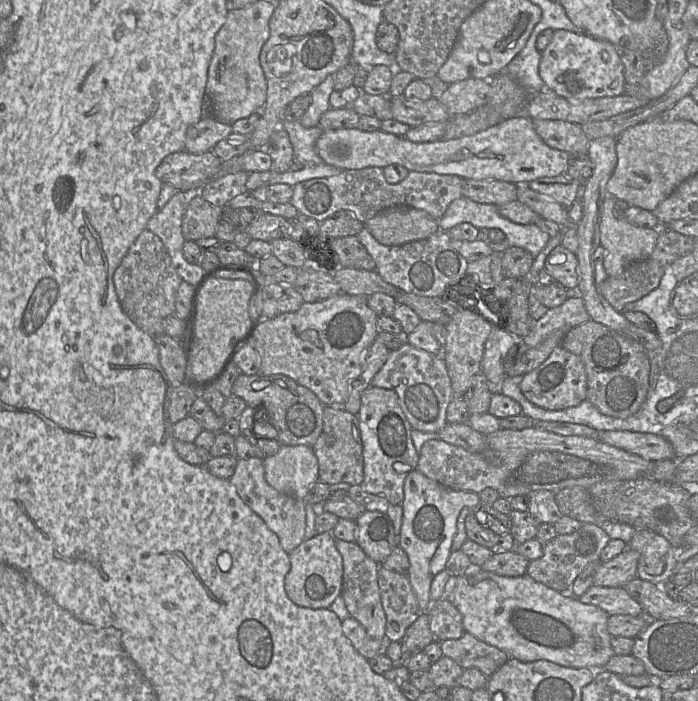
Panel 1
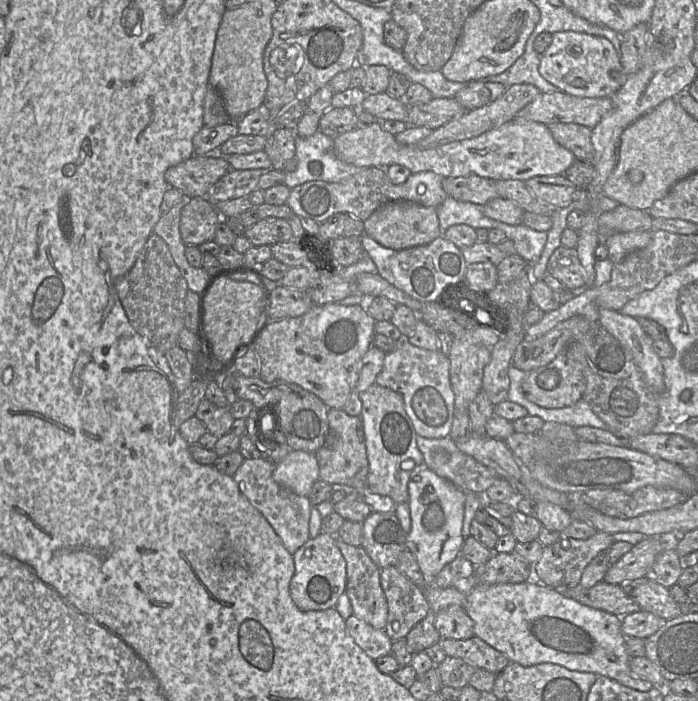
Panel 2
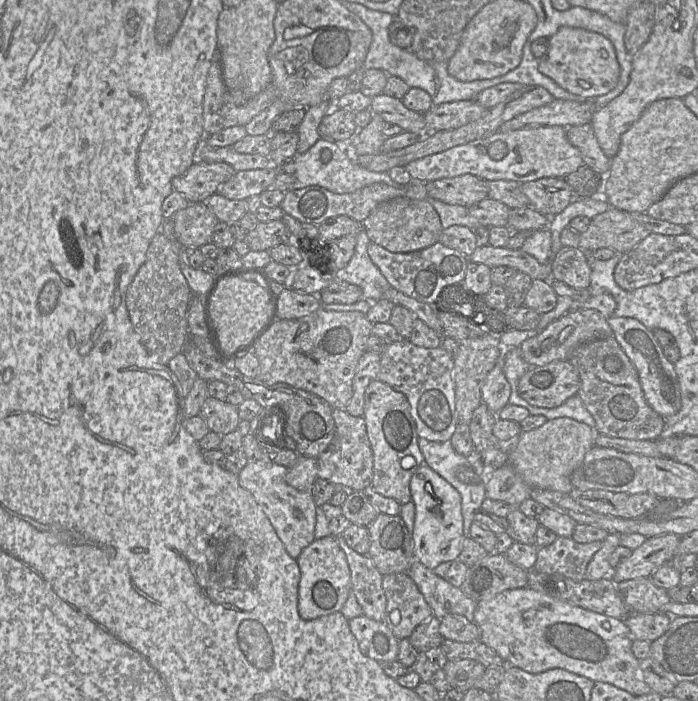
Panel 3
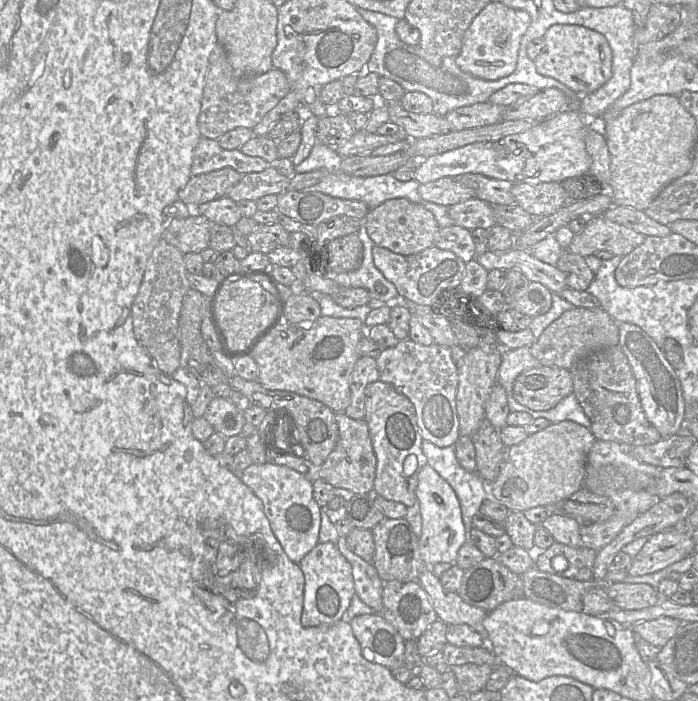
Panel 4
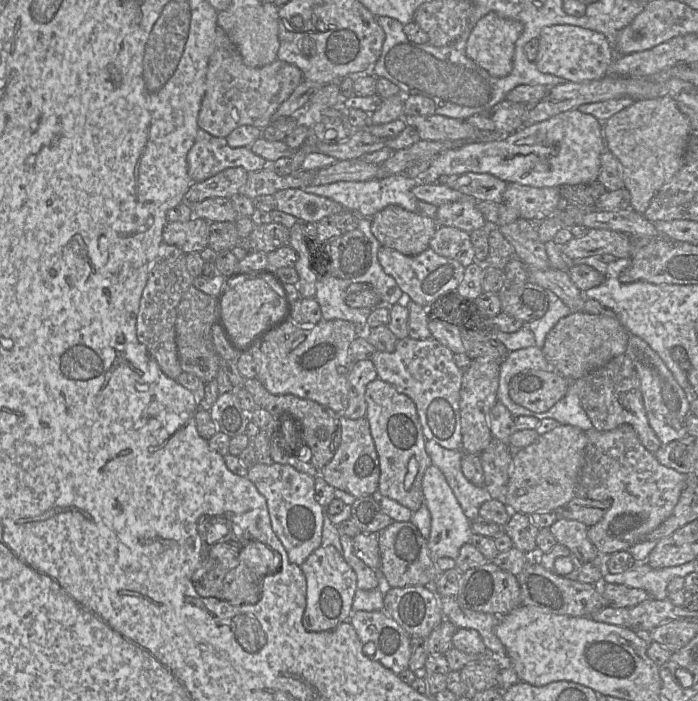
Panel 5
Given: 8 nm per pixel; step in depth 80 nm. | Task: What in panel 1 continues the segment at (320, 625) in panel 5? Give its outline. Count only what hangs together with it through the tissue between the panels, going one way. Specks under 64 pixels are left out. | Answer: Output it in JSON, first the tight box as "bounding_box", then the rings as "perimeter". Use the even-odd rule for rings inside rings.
{"bounding_box":[284,532,343,609],"perimeter":[[[331,532],[316,534],[304,540],[289,553],[290,569],[284,579],[288,598],[298,606],[319,609],[329,608],[341,594],[343,582],[342,556],[335,546]]]}

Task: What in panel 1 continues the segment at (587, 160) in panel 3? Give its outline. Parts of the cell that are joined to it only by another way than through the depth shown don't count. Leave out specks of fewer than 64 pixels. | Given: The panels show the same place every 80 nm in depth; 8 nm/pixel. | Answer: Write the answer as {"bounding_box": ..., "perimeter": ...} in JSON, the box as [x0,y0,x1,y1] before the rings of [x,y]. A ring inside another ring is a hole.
{"bounding_box":[532,120,589,154],"perimeter":[[[532,120],[537,134],[549,147],[569,154],[588,154],[589,142],[581,125],[562,120]]]}

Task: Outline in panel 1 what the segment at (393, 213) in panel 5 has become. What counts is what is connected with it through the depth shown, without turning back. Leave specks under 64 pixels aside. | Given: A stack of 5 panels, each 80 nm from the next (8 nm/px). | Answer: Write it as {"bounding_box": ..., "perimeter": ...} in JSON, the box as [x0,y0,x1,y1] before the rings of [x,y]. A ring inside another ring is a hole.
{"bounding_box":[364,206,440,246],"perimeter":[[[406,206],[383,210],[365,222],[364,227],[379,243],[388,246],[422,240],[440,230],[438,220],[430,214]]]}

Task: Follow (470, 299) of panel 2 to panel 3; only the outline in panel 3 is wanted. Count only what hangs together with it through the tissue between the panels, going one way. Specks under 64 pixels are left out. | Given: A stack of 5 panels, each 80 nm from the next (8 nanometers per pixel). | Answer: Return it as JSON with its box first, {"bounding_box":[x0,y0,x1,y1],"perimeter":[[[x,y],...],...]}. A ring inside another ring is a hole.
{"bounding_box":[432,280,508,335],"perimeter":[[[464,280],[441,291],[432,306],[437,312],[446,312],[467,320],[490,334],[501,335],[508,329],[503,312],[490,307],[484,295],[469,289]]]}

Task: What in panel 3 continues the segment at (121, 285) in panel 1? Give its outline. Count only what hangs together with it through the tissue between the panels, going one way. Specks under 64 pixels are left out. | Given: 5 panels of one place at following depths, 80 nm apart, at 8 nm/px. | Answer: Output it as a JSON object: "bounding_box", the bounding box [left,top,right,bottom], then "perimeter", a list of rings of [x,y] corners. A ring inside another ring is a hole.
{"bounding_box":[125,233,192,365],"perimeter":[[[157,233],[147,249],[144,263],[129,284],[125,297],[130,321],[134,331],[139,335],[141,343],[151,356],[165,365],[183,351],[189,340],[187,310],[192,299],[192,292],[180,269],[178,244],[177,240],[174,243],[163,234]]]}

